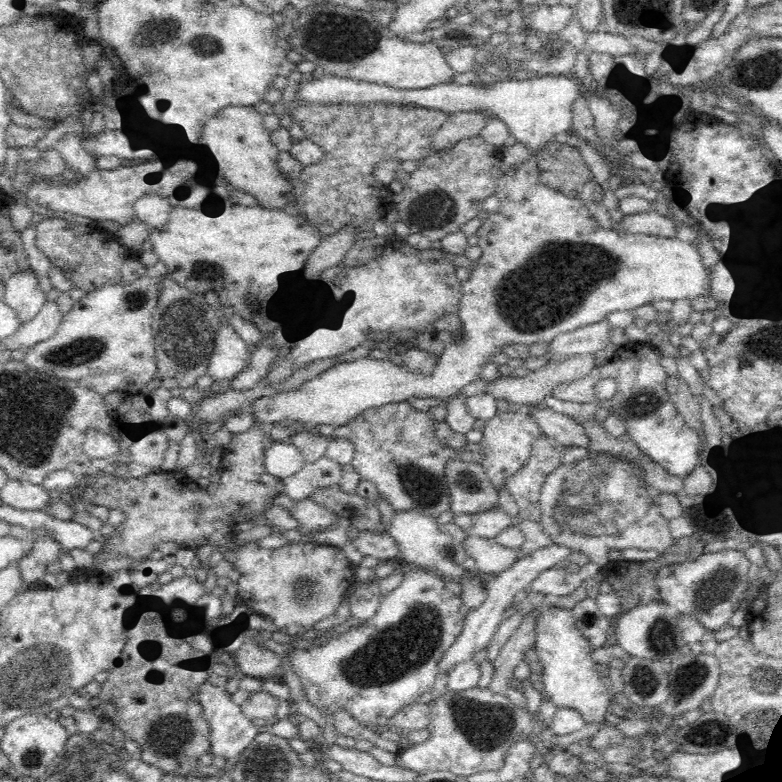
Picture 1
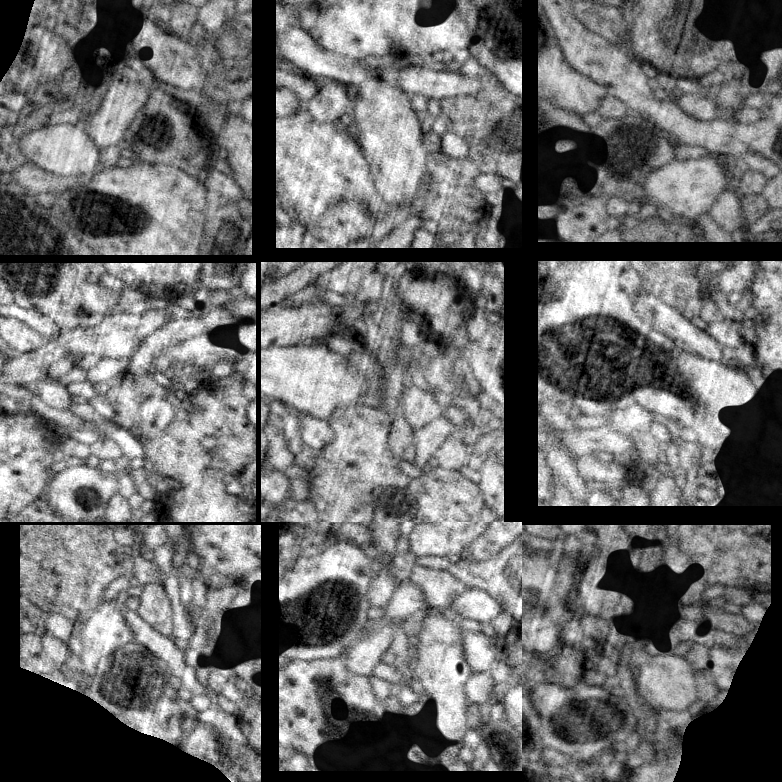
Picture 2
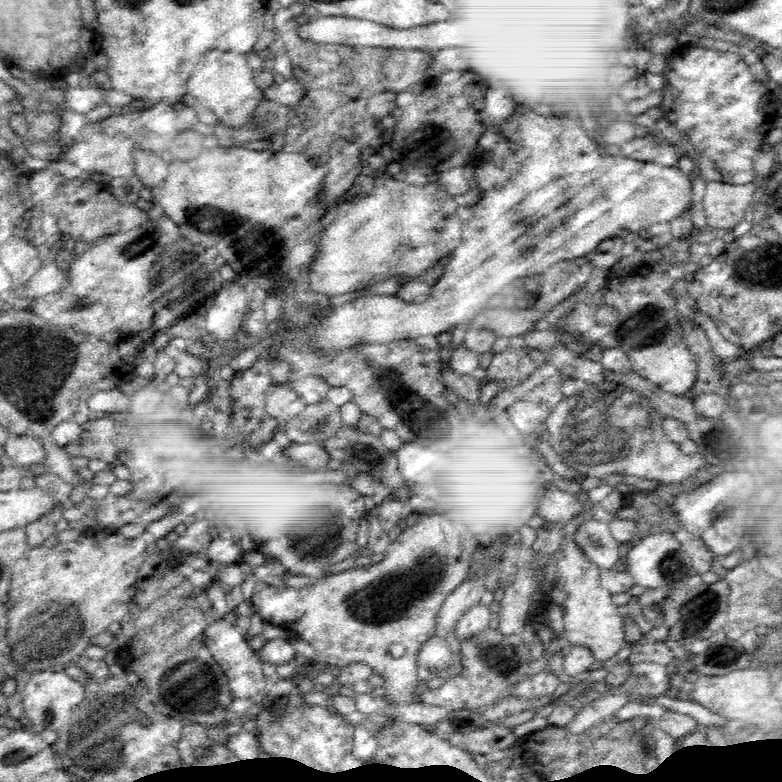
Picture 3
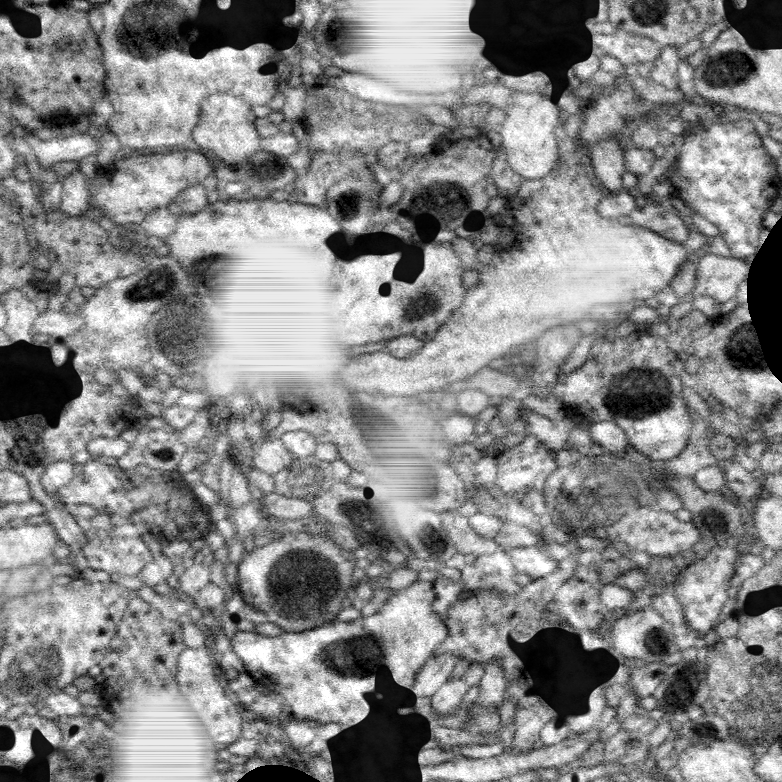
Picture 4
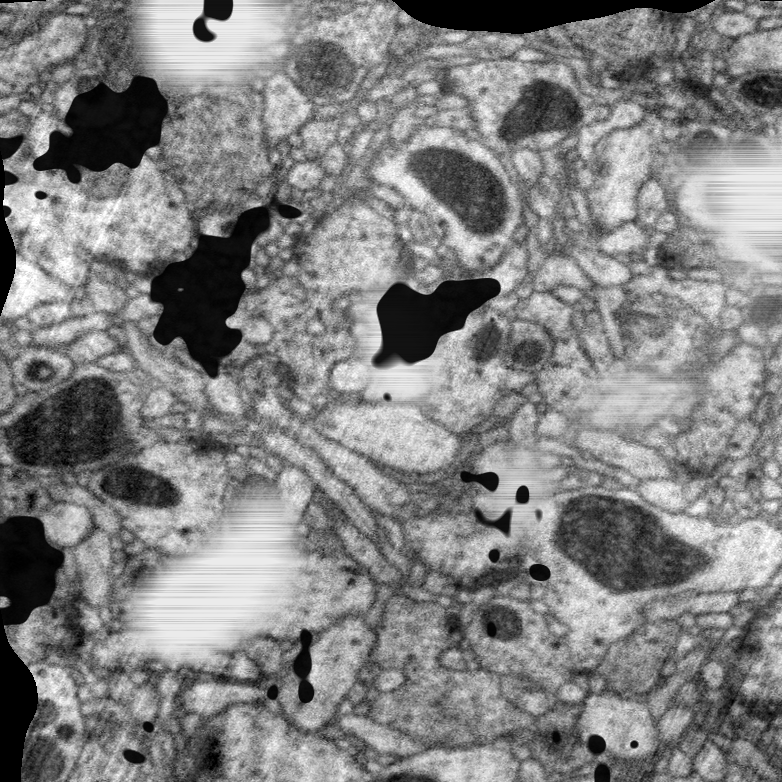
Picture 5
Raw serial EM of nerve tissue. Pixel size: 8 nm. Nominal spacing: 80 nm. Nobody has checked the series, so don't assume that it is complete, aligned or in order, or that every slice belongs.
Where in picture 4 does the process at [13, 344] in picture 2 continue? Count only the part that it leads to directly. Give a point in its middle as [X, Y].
[10, 488]

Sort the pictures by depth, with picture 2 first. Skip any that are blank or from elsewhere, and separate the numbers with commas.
2, 5, 1, 3, 4

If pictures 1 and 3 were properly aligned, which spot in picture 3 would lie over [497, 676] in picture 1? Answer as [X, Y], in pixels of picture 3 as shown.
[513, 611]

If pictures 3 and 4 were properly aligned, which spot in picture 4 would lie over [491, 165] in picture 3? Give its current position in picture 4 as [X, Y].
[496, 230]

